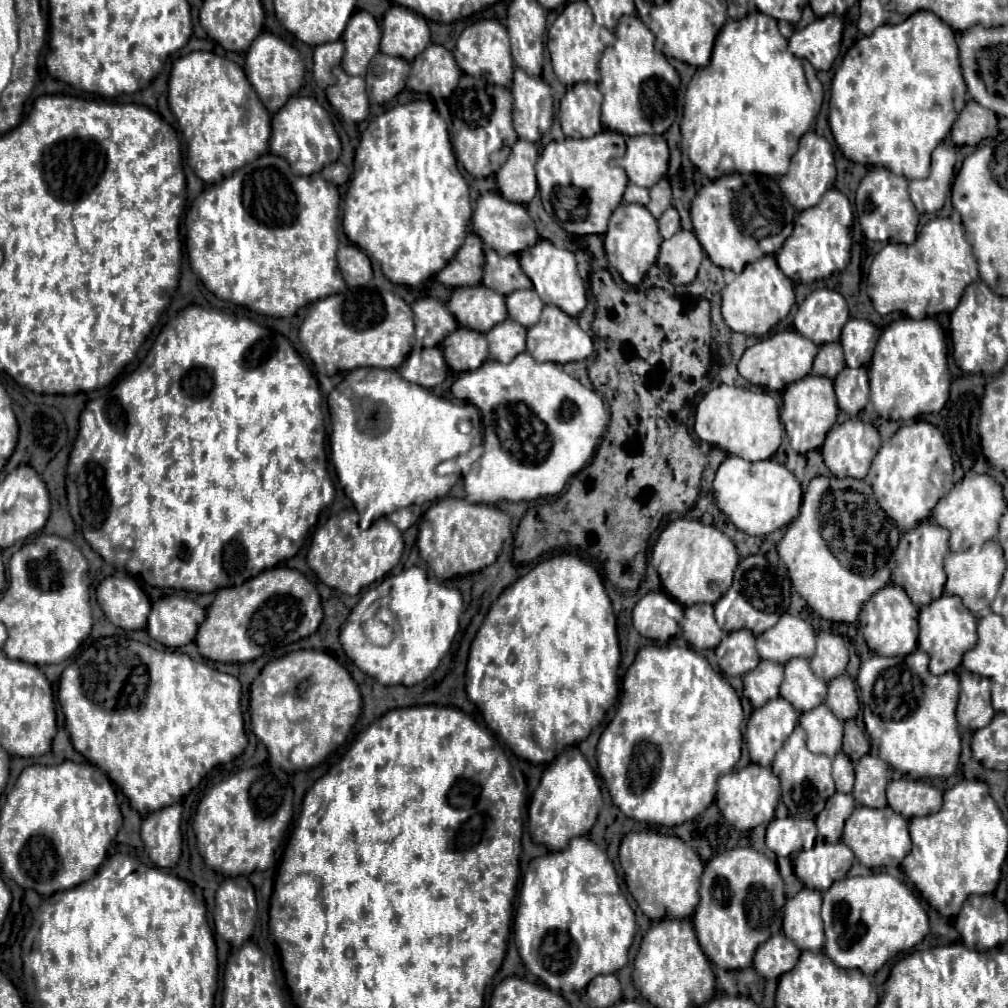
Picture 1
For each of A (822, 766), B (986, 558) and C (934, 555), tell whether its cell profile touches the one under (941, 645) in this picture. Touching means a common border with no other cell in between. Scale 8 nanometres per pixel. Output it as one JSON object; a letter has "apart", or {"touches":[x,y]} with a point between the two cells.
{"A":"apart","B":{"touches":[961,602]},"C":{"touches":[931,601]}}

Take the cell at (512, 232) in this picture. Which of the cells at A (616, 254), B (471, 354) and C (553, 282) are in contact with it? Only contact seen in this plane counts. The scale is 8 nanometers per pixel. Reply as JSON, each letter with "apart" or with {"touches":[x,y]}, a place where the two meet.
{"A":"apart","B":"apart","C":{"touches":[528,247]}}

